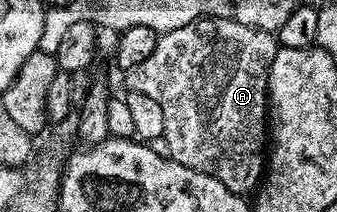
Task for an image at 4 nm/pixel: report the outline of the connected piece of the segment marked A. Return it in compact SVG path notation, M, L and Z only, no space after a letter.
M208 16L206 18L196 18L194 22L185 24L181 28L173 28L159 34L157 48L153 48L153 53L141 64L137 64L137 68L133 68L126 75L128 87L137 92L145 92L145 96L151 97L152 100L157 100L158 106L161 107L161 116L165 118L165 128L163 129L165 143L167 142L165 150L173 160L177 160L197 172L212 174L217 180L221 180L221 184L225 184L225 188L229 188L234 194L247 196L260 185L261 179L265 174L265 147L269 142L267 77L269 76L269 68L273 64L273 56L279 51L279 47L276 35L272 31L254 30L245 24L235 21L234 17L213 18Z

